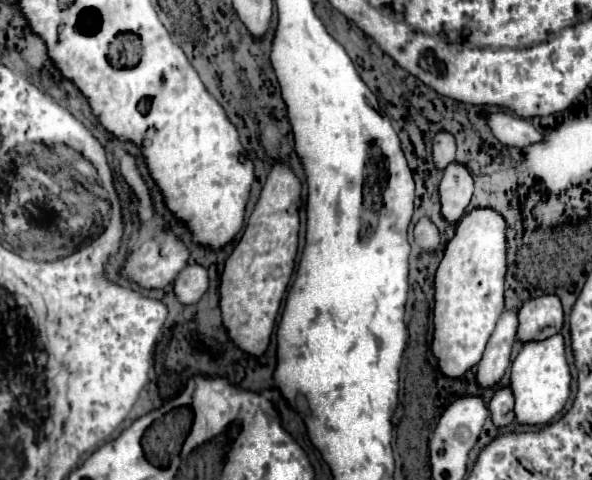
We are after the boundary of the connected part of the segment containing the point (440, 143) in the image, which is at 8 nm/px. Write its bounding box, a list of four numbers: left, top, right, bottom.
[433,134,455,172]

